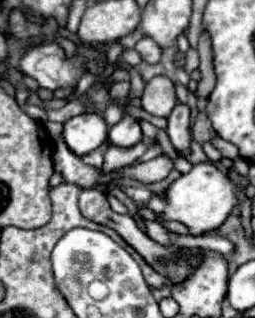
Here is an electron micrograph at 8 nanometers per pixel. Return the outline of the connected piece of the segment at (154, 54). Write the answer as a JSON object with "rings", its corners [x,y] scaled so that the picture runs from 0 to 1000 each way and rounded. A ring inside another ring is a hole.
{"rings":[[[557,116],[557,123],[533,135],[533,160],[549,167],[549,179],[557,179],[573,198],[620,198],[620,192],[627,192],[627,173],[635,173],[635,154],[627,154],[588,116]]]}

